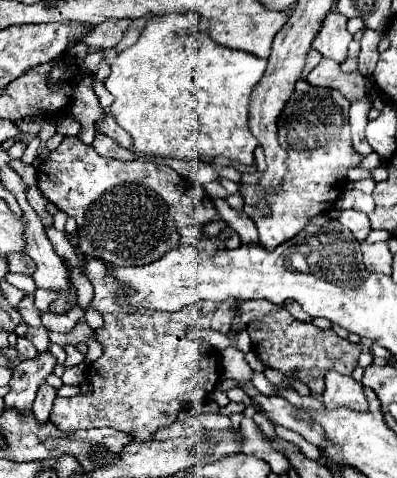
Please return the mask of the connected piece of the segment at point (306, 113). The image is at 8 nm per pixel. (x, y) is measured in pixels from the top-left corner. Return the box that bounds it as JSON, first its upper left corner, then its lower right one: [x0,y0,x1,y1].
[241,80,363,250]

